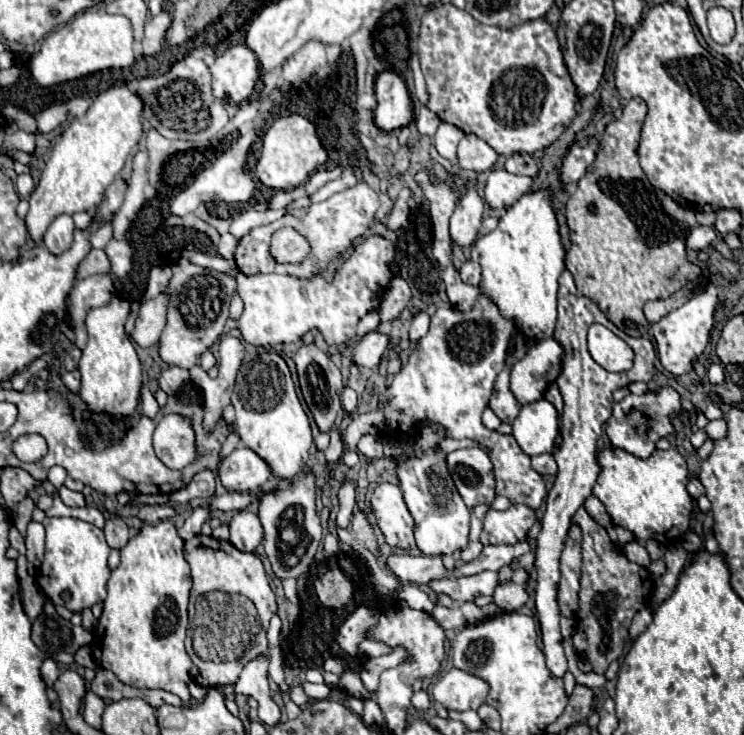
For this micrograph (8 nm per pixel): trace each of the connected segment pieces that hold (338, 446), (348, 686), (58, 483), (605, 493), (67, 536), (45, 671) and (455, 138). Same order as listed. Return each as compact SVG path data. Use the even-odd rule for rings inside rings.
M332 429L330 431L330 447L326 449L326 461L336 461L342 457L342 431Z
M348 671L342 673L340 687L344 687L352 697L360 697L360 699L366 697L366 689L364 689L364 685L356 673L348 673Z
M54 466L49 470L47 479L56 489L59 489L62 485L64 485L66 476L67 473L64 468Z
M618 447L602 449L598 453L600 475L594 485L594 495L604 503L612 521L624 529L630 529L638 541L656 537L660 545L676 545L688 531L692 497L686 491L688 469L686 459L676 447L666 451L656 449L650 457L638 459ZM666 539L666 543L664 543Z
M46 517L42 521L46 529L46 555L42 569L36 575L42 591L56 603L64 605L72 613L80 613L106 599L106 581L110 577L108 555L110 547L104 533L92 523L74 517Z
M46 659L44 663L42 663L42 667L40 667L40 673L42 673L42 679L44 679L44 683L46 683L46 687L52 687L54 685L54 681L58 679L58 665L56 665L56 661L52 661L52 659Z
M442 121L442 123L438 125L438 131L434 133L432 139L434 139L436 151L438 151L444 159L452 161L452 159L456 159L456 147L458 147L458 143L460 143L462 137L464 137L464 133L462 133L456 125Z

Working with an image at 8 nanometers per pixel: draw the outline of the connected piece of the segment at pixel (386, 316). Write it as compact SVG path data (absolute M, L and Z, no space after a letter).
M394 276L383 296L379 314L381 322L394 321L400 317L412 298L411 288L406 280L400 276Z

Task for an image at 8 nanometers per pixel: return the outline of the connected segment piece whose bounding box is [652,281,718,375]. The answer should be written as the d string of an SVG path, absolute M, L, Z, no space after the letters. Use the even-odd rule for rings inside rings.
M710 281L708 287L700 295L696 295L694 299L684 303L680 309L668 313L660 323L652 325L652 333L654 333L654 339L658 343L658 357L670 373L682 375L682 373L690 371L694 367L696 357L702 355L702 351L708 343L708 337L710 337L710 329L714 327L712 313L716 307L716 299L718 299L718 289Z

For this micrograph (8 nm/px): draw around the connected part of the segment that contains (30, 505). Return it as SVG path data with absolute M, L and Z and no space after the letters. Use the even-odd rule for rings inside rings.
M24 497L20 503L18 503L18 507L16 507L16 513L18 513L18 517L14 519L14 525L18 527L18 531L24 535L26 533L26 525L30 523L30 517L32 517L32 509L34 509L36 505L34 505L34 501L30 499L30 497Z

